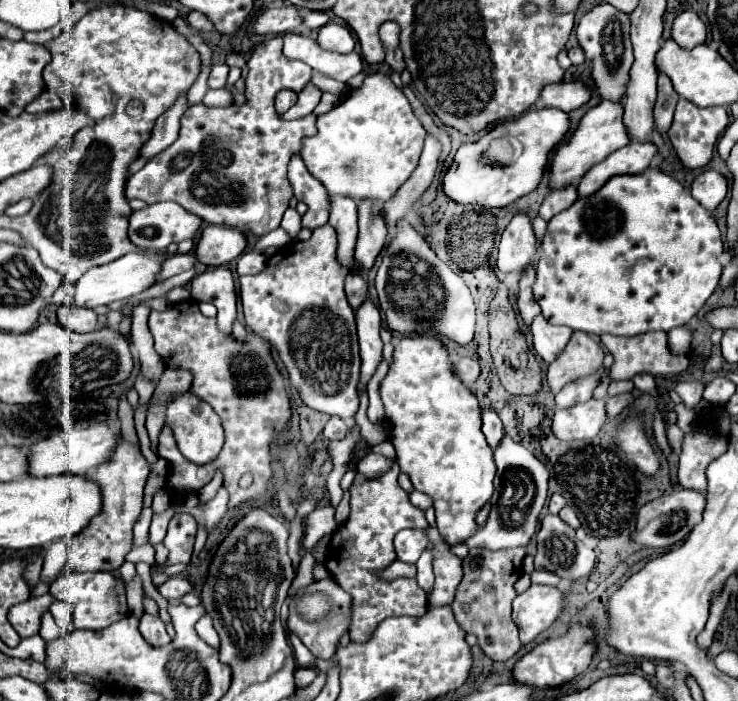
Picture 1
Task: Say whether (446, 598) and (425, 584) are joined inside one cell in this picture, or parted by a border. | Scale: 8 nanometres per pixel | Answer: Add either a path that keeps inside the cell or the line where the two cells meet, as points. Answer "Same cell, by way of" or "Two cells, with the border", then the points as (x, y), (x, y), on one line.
Two cells, with the border (428, 594), (430, 594), (430, 592), (433, 590), (435, 582), (435, 576), (432, 566), (432, 562), (435, 558), (435, 553), (433, 553), (430, 548)

